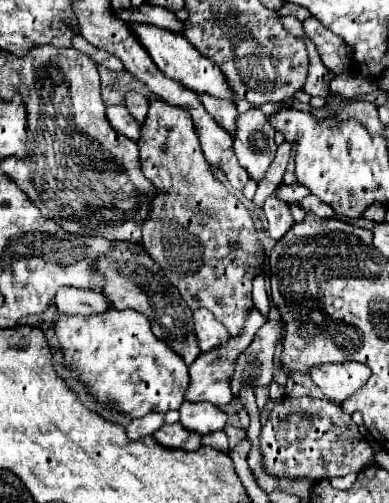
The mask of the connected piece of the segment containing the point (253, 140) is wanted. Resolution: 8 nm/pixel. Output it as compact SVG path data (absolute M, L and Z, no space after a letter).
M250 109L238 117L234 153L252 179L260 181L266 177L276 149L274 127L270 127L268 117L260 109Z

